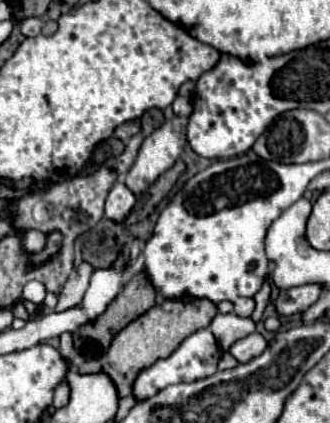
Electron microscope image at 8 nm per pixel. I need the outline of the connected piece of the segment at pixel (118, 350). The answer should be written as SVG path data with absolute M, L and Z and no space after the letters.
M181 298L181 300L161 300L157 306L153 306L149 312L133 320L127 328L123 328L111 342L107 354L95 362L93 372L105 372L111 376L119 398L133 392L133 382L137 380L137 374L145 368L149 368L159 358L167 358L187 336L193 332L207 328L211 320L217 314L217 306L209 300L199 298Z

